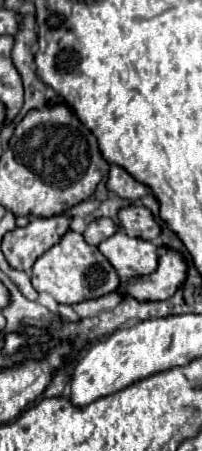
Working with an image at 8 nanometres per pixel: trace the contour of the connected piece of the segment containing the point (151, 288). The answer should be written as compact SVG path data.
M164 251L158 269L150 275L136 277L118 287L118 293L130 295L140 303L146 301L166 301L170 299L186 279L186 263L176 251Z

